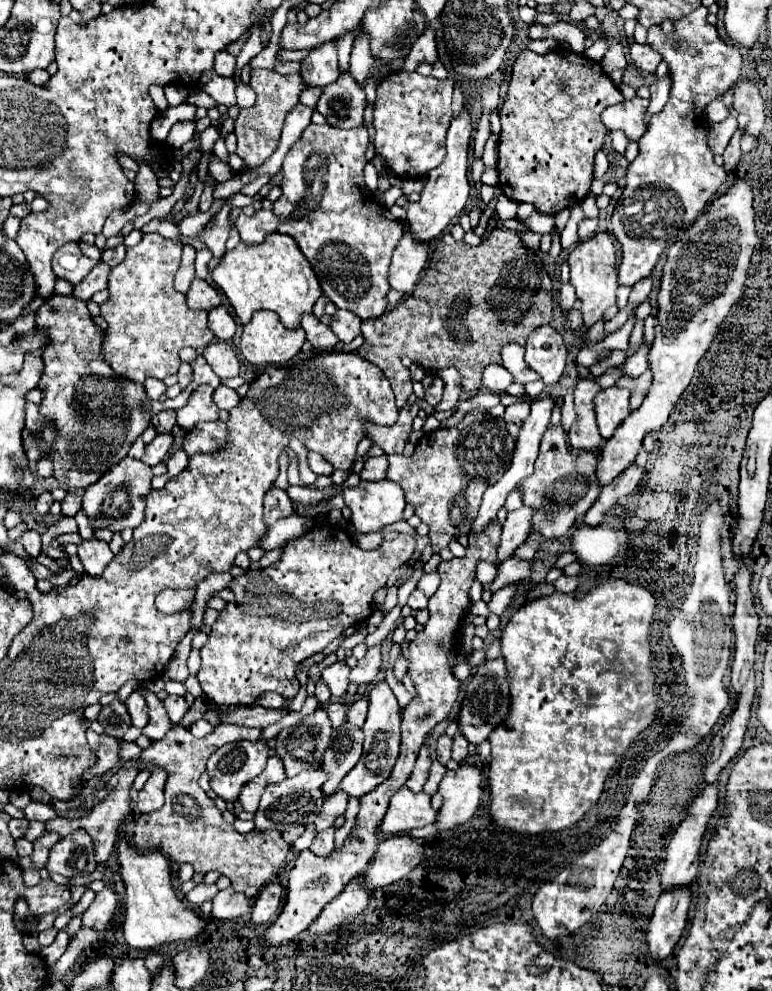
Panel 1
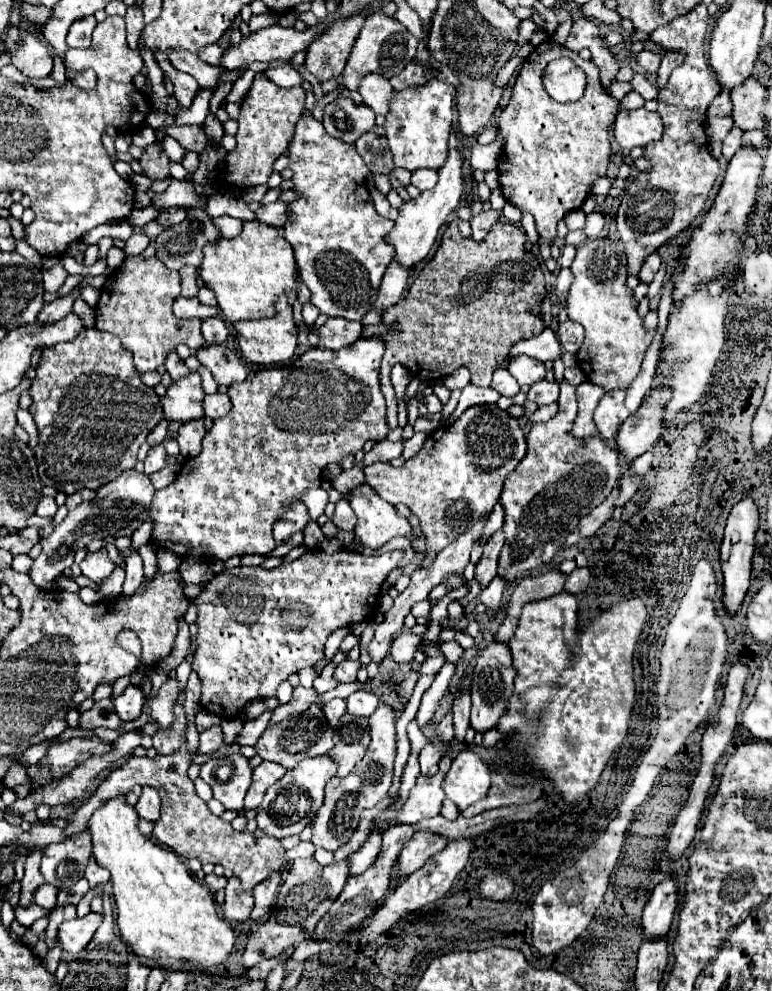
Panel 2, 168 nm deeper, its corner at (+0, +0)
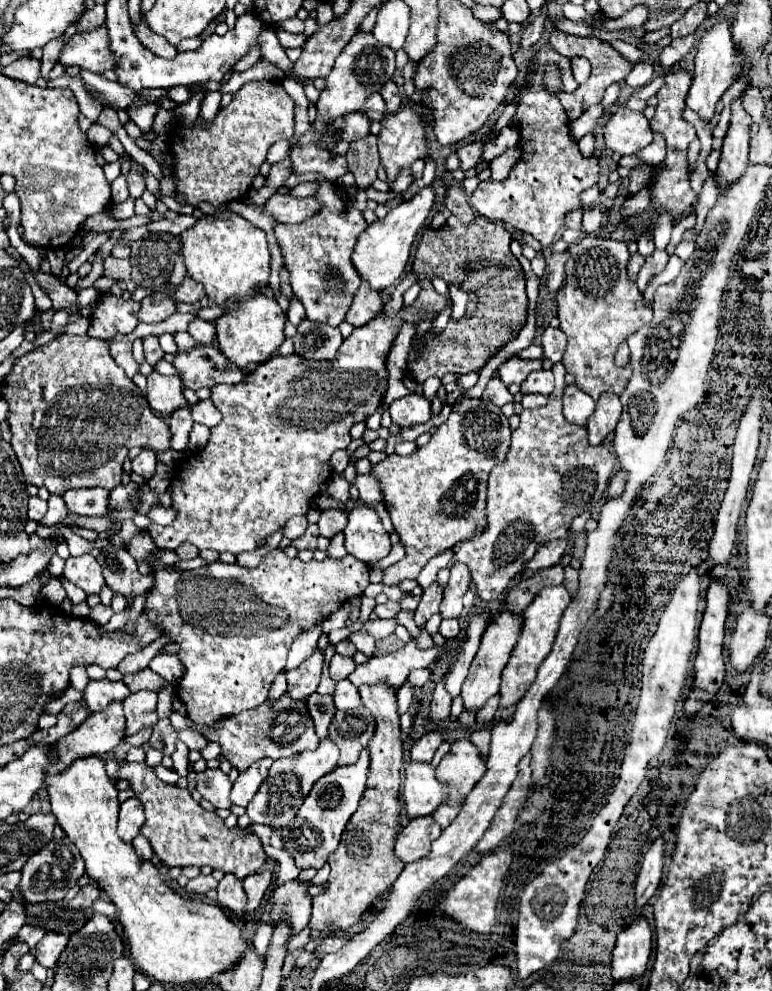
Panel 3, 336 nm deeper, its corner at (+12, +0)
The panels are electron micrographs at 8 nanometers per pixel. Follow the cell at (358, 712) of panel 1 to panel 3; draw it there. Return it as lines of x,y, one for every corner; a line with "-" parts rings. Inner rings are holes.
347,678
337,682
333,698
335,698
335,706
343,712
349,712
349,710
355,710
361,706
361,696
357,692
357,686
353,686

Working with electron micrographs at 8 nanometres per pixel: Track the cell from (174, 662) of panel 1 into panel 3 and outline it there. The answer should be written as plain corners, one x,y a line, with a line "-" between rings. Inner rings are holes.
141,690
131,694
125,700
125,718
127,726
123,736
129,738
135,732
139,732
143,726
155,726
157,724
157,694
149,690

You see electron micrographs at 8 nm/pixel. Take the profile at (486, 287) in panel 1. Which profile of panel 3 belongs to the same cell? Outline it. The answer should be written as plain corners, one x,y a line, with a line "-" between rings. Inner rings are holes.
449,216
443,228
425,228
415,252
415,260
413,260
413,270
417,274
417,280
425,280
431,278
433,274
441,276
447,284
457,284
459,288
463,288
465,292
475,290
479,296
479,306
475,310
475,316
467,318
463,316
459,322
449,322
447,330
439,336
425,336
425,354
417,356
411,352
409,364
407,364
407,374
411,374
417,382
425,382
429,376
437,376
443,378
449,372
455,374
467,374
471,370
481,370
487,362
487,356
491,356
499,346
507,344
511,340
511,330
521,330
525,324
525,312
527,312
527,296
525,296
525,276
523,276
523,268
517,262
517,258
511,254
509,250
509,242
511,242
511,232
497,222
491,222
483,216
477,216
471,224
463,224
459,218

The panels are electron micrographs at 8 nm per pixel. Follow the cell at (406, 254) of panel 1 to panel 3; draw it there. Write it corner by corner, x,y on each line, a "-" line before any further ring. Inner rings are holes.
361,284
357,294
355,294
355,300
351,302
351,310
347,312
345,320
351,324
351,326
365,326
369,320
373,320
379,312
383,310
383,300
381,300
381,294
379,292
373,292
367,284

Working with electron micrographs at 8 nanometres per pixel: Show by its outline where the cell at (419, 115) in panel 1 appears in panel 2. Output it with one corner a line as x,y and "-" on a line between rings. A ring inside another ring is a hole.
433,78
421,86
395,90
385,116
385,134
393,154
395,166
409,172
419,168
439,170
447,162
447,140
453,124
453,88
439,78

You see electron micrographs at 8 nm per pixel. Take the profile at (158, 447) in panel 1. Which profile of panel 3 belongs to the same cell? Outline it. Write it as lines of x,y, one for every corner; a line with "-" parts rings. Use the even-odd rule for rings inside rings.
141,450
139,456
133,460
133,472
137,472
139,476
143,476
145,480
153,478
155,474
155,466
157,466
157,458
151,450

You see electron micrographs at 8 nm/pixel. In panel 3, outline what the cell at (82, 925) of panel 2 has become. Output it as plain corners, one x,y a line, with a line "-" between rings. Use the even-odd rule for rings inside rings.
55,932
45,934
37,944
35,962
41,964
43,968
53,968
59,960
59,954
67,946
67,940
69,940
67,934
55,934

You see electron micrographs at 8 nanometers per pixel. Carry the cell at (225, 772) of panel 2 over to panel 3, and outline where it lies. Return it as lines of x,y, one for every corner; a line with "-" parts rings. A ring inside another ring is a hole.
205,770
197,774
197,790
203,798
207,798
215,808
231,808
229,792
231,792
231,782
227,774
221,770

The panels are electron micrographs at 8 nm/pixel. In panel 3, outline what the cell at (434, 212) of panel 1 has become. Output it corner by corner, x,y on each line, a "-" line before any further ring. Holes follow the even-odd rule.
427,186
419,194
415,194
409,202
401,202
395,210
389,210
383,220
375,220
373,224
367,226
365,232
359,234
351,262
353,262
359,278
363,282
367,282
369,288
383,292
385,288
393,286
403,276
407,260
409,260
411,244
415,240
415,234
419,232
419,228
423,226
423,222
427,220
429,212
431,212
433,198
435,198
433,188

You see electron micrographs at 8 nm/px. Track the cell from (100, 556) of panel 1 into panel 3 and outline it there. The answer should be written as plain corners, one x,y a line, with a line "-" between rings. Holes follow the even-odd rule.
89,554
79,558
69,558
65,562
63,576
75,586
79,586
85,594
99,594
105,584
99,562

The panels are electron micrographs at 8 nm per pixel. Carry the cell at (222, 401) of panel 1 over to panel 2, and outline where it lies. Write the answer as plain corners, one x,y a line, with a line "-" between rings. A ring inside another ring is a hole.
211,394
211,396
205,396
203,408
205,408
207,418
217,420
217,418
225,416
231,410
231,400
225,394

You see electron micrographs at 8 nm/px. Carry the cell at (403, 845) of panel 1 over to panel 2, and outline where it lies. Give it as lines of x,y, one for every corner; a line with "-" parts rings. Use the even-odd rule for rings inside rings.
415,832
413,838
403,846
397,866
393,868
393,874
397,876
409,876
415,870
419,870
431,856
441,852
447,846
447,840
433,832

